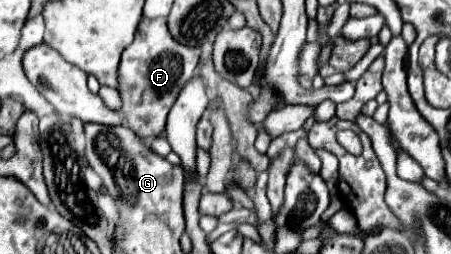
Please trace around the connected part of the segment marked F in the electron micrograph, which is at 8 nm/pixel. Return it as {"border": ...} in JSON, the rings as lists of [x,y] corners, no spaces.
{"border":[[[165,18],[139,22],[135,40],[123,50],[117,70],[119,96],[123,102],[121,112],[139,138],[159,138],[165,134],[167,114],[175,104],[179,90],[183,90],[183,86],[193,78],[199,52],[199,48],[189,48],[175,42],[167,30]]]}

